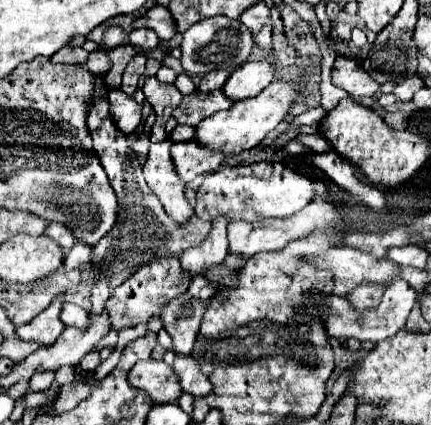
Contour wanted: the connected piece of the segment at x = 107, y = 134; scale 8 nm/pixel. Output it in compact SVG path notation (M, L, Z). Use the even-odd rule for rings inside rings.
M95 98L95 106L91 108L91 114L87 116L87 126L95 144L95 152L101 160L103 170L109 174L109 182L117 194L119 200L119 216L123 216L123 220L131 220L133 216L137 216L137 226L113 226L111 234L105 236L105 242L97 242L95 250L91 254L91 264L95 266L93 270L107 278L111 278L113 274L119 274L123 270L127 270L127 254L133 254L133 258L141 258L141 254L145 252L153 252L155 256L171 256L171 254L181 254L187 248L199 246L205 236L211 230L211 222L203 222L197 216L191 216L185 224L173 222L165 212L161 202L155 198L155 194L147 188L147 182L143 178L141 172L141 164L137 162L133 150L129 148L129 138L125 134L119 134L119 130L115 130L115 124L111 120L109 114L109 102Z

